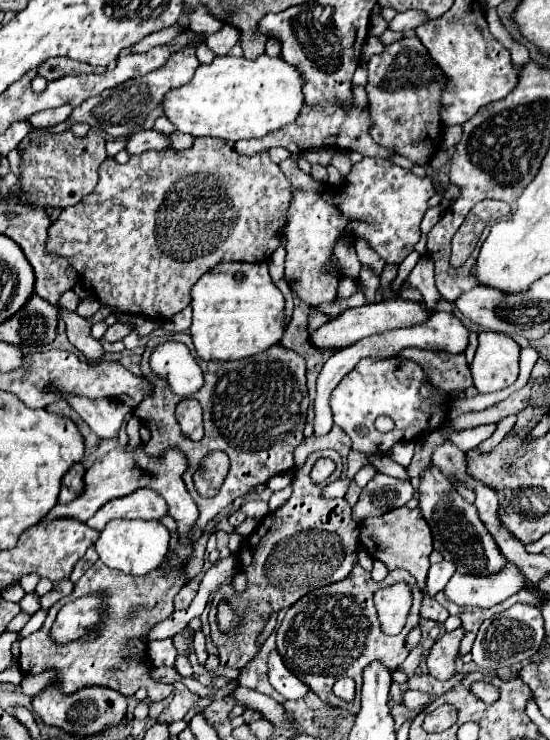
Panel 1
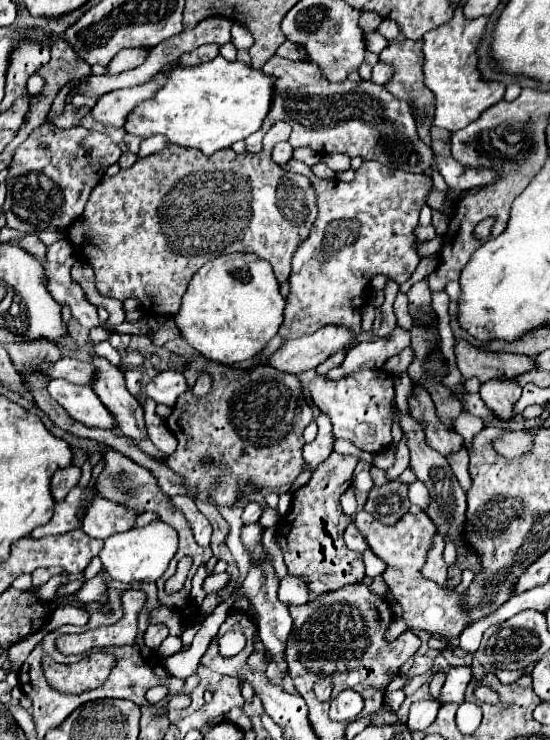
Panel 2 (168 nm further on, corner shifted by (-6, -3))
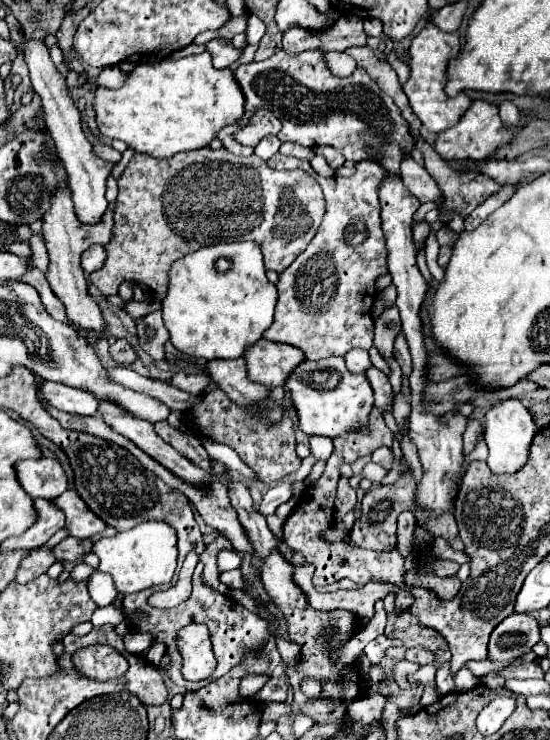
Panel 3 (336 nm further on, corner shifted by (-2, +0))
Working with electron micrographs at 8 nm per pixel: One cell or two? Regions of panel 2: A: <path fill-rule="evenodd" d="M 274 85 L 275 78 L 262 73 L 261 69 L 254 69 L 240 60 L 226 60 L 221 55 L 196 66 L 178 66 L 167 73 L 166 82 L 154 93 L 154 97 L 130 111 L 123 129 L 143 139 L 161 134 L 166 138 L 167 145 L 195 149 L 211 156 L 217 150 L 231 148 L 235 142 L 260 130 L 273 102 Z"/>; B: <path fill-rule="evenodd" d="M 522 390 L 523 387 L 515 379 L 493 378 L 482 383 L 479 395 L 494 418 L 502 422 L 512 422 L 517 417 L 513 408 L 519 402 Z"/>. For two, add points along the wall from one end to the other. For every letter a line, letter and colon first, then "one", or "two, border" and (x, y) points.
A: one
B: one

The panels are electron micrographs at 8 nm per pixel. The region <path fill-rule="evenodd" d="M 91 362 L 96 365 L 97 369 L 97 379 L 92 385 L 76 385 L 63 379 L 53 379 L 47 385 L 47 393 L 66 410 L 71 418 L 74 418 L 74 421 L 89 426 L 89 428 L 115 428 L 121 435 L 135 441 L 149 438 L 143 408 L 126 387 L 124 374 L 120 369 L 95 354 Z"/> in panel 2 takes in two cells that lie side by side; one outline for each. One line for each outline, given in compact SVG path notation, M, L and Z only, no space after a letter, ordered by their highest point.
M95 354L91 362L97 369L97 379L91 385L92 389L114 416L114 428L128 439L139 441L149 438L143 408L126 387L124 374Z
M53 379L47 385L47 393L74 421L94 429L114 428L114 416L102 404L91 385L76 385L63 379Z

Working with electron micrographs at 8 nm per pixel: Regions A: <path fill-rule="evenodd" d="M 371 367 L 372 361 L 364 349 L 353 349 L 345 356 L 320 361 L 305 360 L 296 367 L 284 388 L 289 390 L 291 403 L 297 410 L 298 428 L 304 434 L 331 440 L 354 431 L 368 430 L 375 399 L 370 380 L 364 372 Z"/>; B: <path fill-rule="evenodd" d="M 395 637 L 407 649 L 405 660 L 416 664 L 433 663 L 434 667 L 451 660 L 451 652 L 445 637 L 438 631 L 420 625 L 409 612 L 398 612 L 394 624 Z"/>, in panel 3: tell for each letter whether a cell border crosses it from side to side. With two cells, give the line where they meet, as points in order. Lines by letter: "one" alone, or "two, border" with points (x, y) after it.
A: two, border (344, 356), (345, 365), (350, 370), (356, 373), (363, 373)
B: two, border (408, 648), (411, 646), (426, 648), (432, 653), (433, 662)

